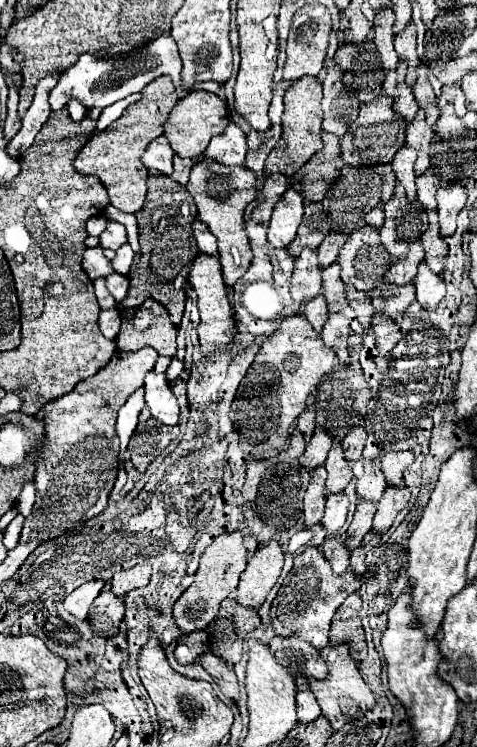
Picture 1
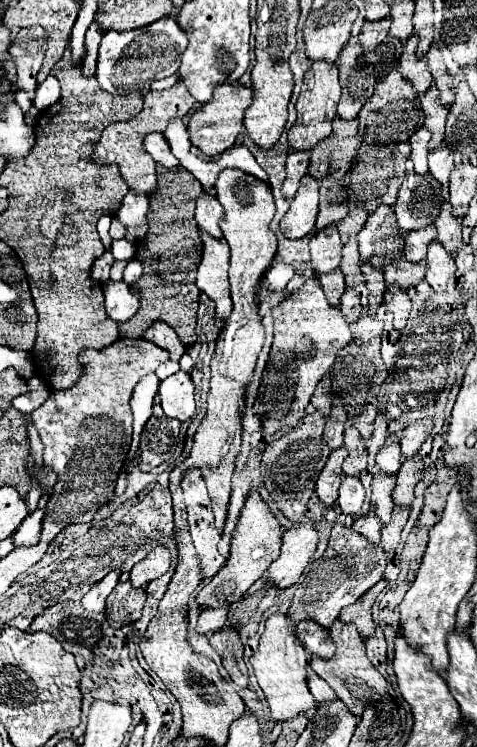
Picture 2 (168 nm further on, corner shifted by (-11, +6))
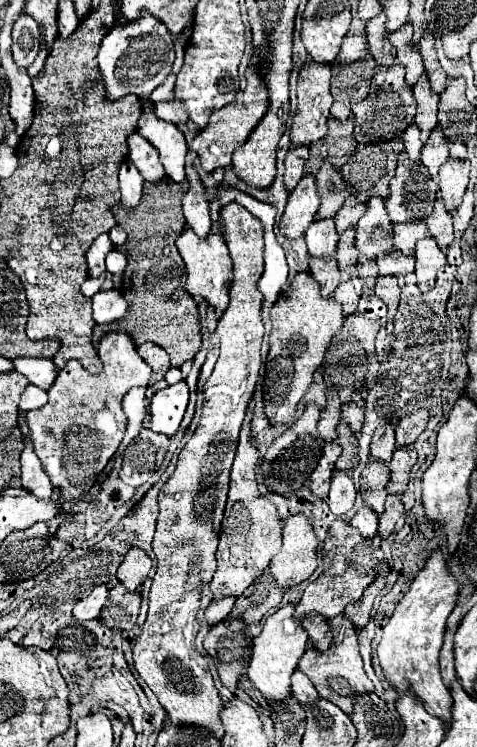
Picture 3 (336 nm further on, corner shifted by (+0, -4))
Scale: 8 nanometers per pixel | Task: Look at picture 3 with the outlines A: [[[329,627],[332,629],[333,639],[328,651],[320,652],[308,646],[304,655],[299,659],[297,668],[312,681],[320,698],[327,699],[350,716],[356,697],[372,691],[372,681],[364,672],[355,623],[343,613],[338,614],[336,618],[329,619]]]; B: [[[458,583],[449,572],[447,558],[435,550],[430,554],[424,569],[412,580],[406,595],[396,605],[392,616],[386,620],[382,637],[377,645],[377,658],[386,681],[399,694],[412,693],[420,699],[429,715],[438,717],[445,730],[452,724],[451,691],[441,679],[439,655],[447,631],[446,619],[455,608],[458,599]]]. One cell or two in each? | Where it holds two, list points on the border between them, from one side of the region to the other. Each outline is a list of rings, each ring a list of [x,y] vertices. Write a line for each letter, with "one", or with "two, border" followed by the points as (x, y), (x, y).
A: one
B: one

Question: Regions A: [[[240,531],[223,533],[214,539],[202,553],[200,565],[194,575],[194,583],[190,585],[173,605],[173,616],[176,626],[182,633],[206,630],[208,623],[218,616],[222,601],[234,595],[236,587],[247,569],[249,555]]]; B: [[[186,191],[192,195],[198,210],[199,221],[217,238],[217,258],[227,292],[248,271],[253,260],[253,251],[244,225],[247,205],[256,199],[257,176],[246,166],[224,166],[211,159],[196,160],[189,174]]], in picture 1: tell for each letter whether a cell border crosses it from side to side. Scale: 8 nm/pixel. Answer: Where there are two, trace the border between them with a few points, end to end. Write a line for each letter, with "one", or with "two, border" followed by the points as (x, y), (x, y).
A: one
B: one

